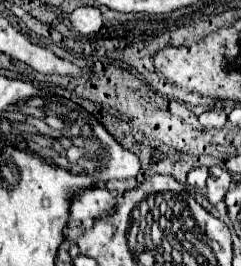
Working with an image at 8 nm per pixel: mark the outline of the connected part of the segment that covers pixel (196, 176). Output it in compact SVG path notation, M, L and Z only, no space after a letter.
M196 168L188 174L188 184L194 188L194 190L204 190L206 188L206 178L208 178L208 168Z

